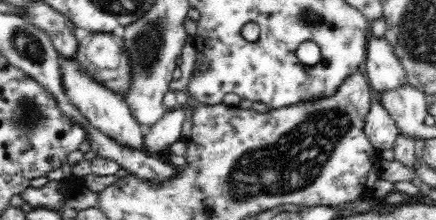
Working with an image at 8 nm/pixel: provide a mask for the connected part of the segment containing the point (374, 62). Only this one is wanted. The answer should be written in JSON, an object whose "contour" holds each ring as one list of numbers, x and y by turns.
{"contour":[[369,36,367,57,362,67,374,94,383,90,395,90,407,84,407,75,401,61,394,55,391,46,384,37]]}

